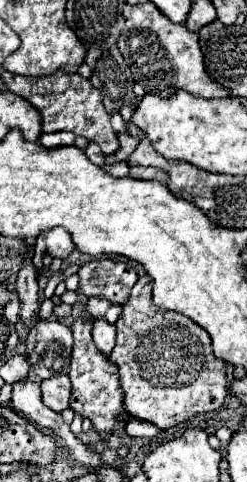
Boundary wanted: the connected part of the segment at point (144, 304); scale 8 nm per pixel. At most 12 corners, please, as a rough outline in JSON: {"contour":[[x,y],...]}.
{"contour":[[142,275],[110,361],[124,409],[168,429],[222,407],[226,363]]}

